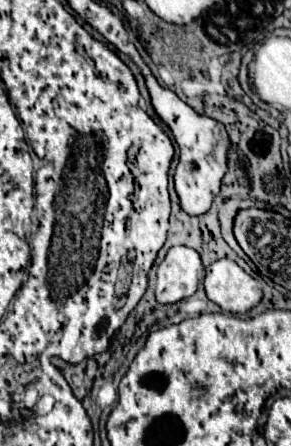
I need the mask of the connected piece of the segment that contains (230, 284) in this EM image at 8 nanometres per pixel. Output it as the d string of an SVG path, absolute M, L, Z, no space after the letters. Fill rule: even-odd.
M217 260L207 268L205 292L211 302L231 314L245 314L263 298L261 286L233 260Z

